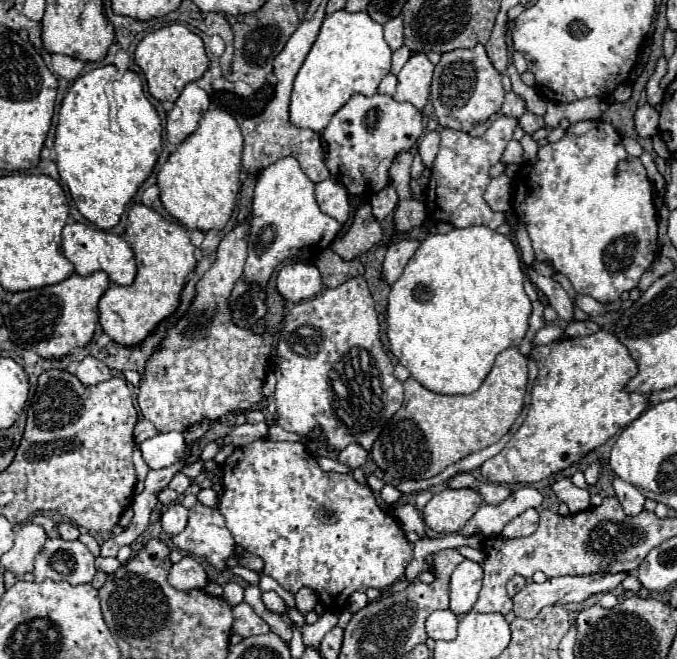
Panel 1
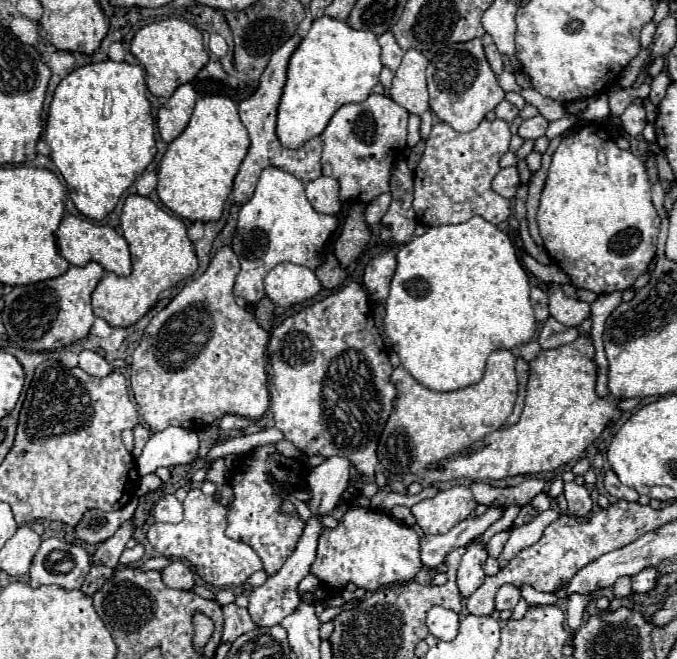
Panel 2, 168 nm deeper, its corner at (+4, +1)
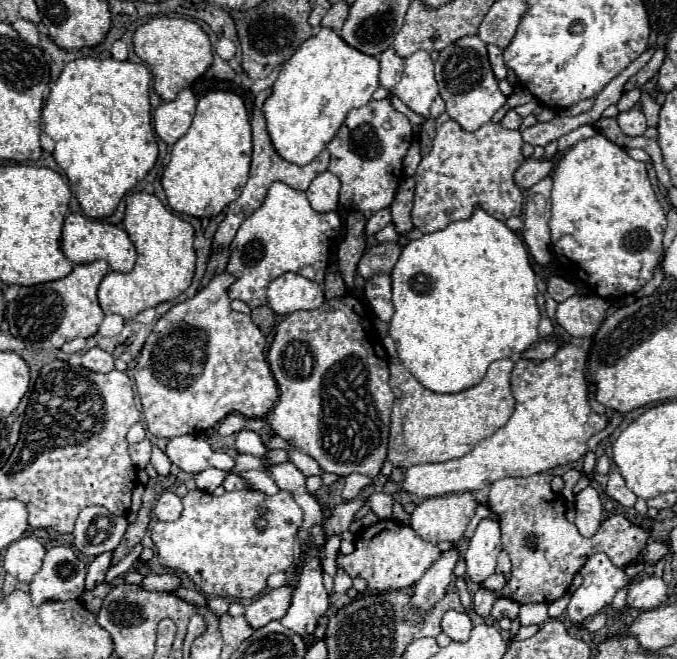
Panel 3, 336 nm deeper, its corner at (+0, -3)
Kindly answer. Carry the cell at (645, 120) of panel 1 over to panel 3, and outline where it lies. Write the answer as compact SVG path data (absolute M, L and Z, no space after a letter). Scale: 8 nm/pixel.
M635 106L627 112L621 112L617 116L617 124L625 136L643 136L647 130L647 122L645 122L645 116L639 106Z

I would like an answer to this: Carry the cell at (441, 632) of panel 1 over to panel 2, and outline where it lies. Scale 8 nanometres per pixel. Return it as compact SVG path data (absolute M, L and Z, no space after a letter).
M433 606L427 612L427 628L437 640L447 640L449 642L449 640L453 640L457 636L459 616L453 610Z

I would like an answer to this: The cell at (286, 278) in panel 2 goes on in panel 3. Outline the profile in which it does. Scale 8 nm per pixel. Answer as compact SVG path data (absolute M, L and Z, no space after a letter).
M287 272L273 280L267 288L267 300L275 314L287 316L297 310L315 310L325 302L323 290L319 284Z

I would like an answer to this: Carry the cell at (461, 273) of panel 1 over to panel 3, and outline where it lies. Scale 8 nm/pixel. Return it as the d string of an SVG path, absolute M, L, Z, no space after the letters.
M479 206L467 220L451 222L439 232L429 232L409 242L391 272L391 286L395 314L389 322L389 336L397 344L397 356L403 366L433 392L455 394L467 390L481 382L491 362L517 356L539 340L537 324L541 312L529 252L505 222Z

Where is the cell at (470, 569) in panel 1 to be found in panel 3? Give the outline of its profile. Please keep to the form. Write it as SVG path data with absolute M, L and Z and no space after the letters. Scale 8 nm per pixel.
M483 518L475 530L475 536L469 540L469 548L465 552L467 578L473 582L483 582L487 576L491 576L495 572L499 552L499 522L493 518Z

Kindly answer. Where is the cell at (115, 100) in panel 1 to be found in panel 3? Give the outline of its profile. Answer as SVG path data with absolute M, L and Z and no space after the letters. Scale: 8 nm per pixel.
M79 58L67 62L61 76L55 80L43 104L43 132L55 142L53 158L65 172L71 192L77 196L83 212L89 218L107 218L113 214L121 198L147 176L157 160L157 142L151 128L149 104L151 74L143 64L113 58Z

